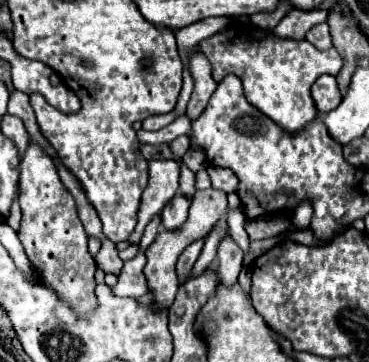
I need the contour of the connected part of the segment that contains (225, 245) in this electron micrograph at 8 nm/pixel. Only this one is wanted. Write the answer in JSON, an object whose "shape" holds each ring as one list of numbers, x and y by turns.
{"shape":[[224,237,224,241,220,241,220,249,218,249,218,255,216,255,216,267,218,267,218,277,220,281,224,281,224,285,234,285,238,281,238,273,242,269,242,249,234,243,234,239,230,237]]}

